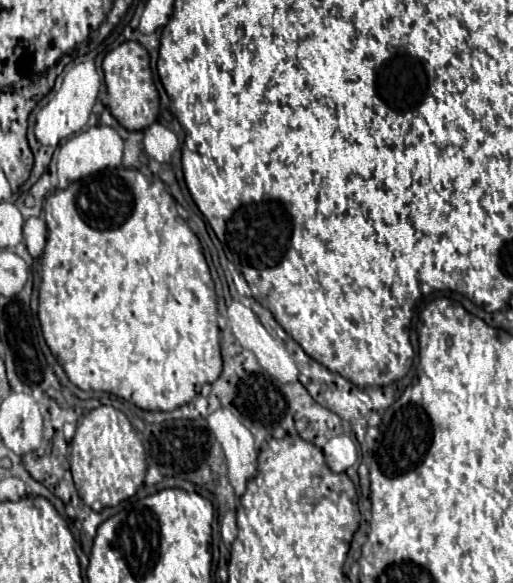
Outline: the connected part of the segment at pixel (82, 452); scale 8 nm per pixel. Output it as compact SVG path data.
M98 406L90 412L86 412L78 426L76 434L72 438L72 454L70 454L70 468L74 476L74 484L78 488L80 498L96 512L100 512L106 506L116 506L122 500L136 494L136 490L142 486L146 474L146 450L138 438L138 432L132 428L124 412L116 410L114 406Z

